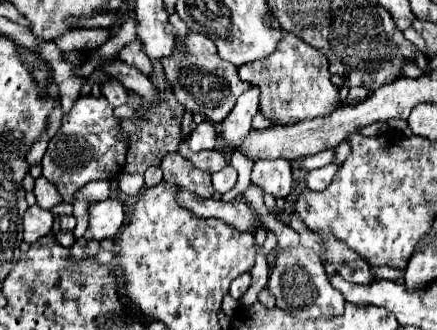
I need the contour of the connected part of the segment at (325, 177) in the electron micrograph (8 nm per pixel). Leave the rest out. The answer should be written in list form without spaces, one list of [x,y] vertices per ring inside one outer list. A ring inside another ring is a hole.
[[[335,164],[323,166],[319,170],[311,170],[305,176],[305,186],[309,190],[325,190],[329,186],[329,182],[333,180],[333,176],[335,176],[337,170],[339,170],[339,166],[335,166]]]

